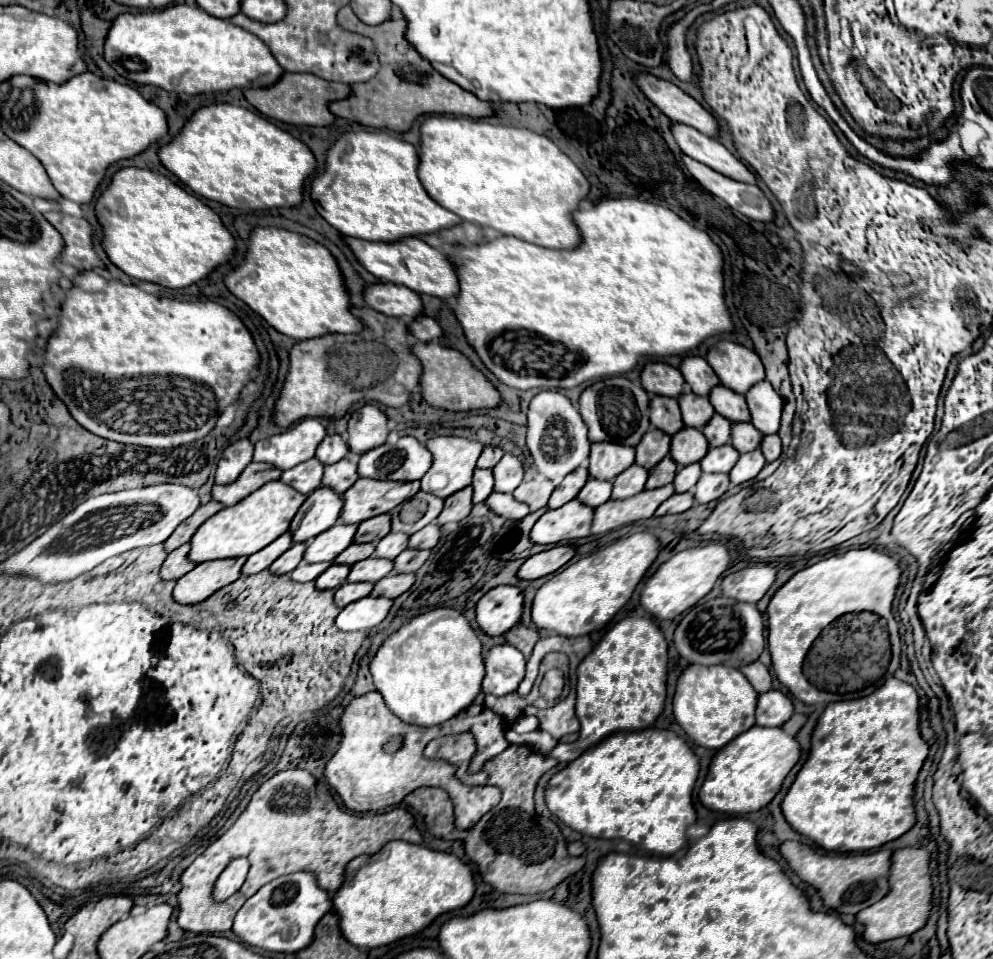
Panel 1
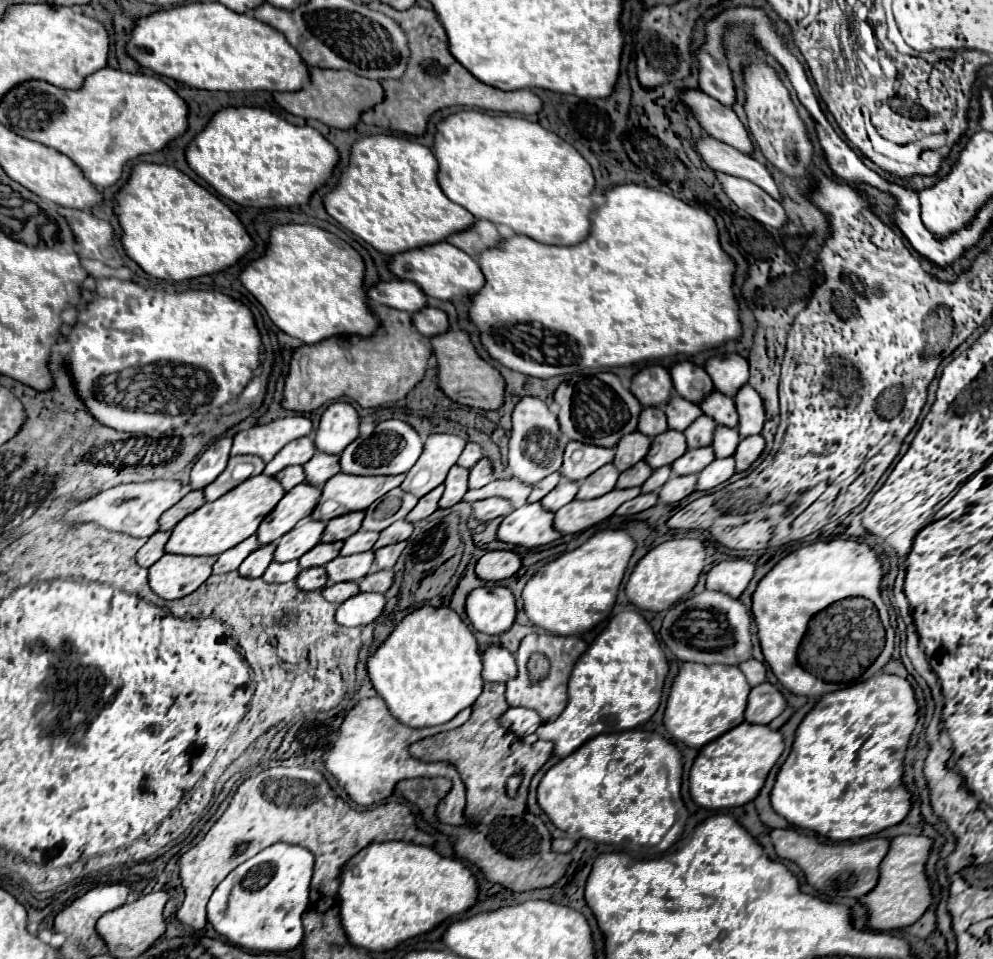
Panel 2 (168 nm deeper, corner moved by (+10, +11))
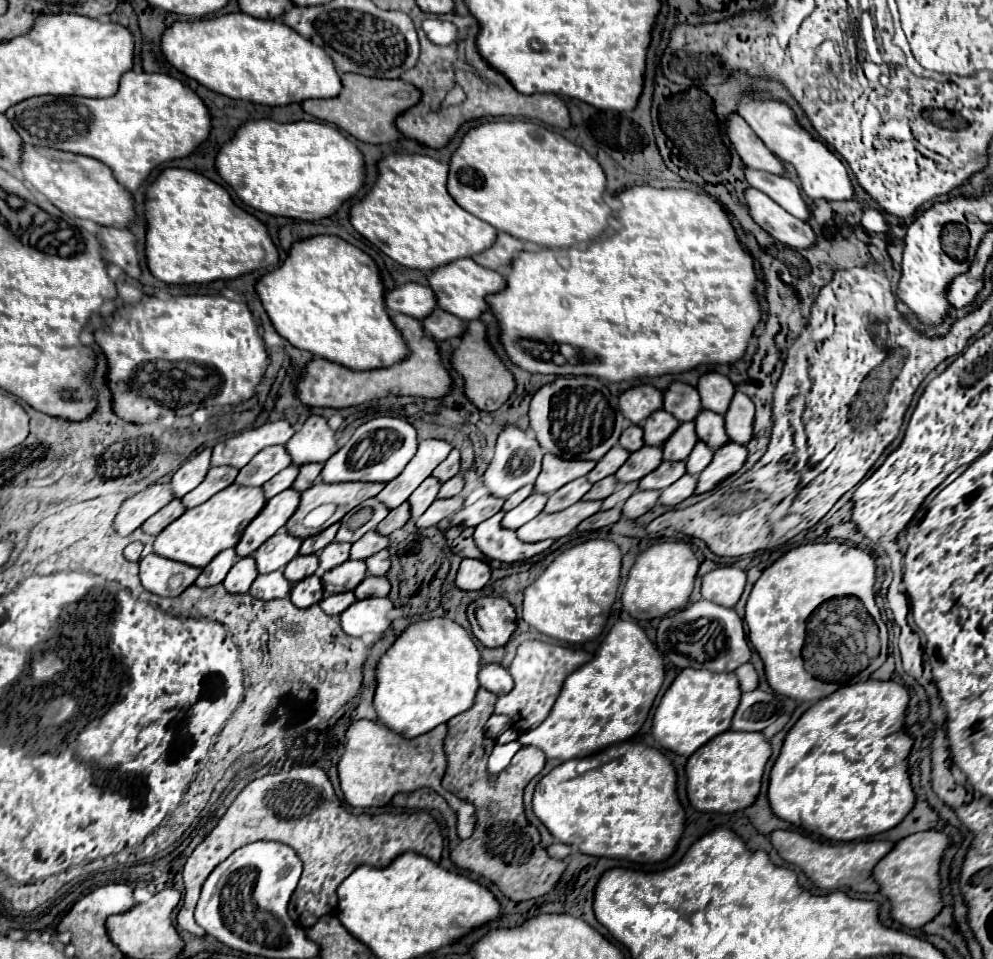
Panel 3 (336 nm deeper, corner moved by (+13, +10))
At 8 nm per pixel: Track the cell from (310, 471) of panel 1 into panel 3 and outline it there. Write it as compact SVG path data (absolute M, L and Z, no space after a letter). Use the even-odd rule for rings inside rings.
M291 465L291 467L287 467L287 469L283 469L283 471L279 471L273 479L269 479L267 483L263 483L263 495L265 495L265 499L271 499L271 497L275 497L277 493L281 493L281 491L285 491L285 489L289 489L291 487L291 483L295 481L295 475L299 473L299 467L295 467L295 465Z

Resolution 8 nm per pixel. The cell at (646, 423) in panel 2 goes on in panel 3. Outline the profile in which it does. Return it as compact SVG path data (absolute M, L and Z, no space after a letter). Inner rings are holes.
M631 425L631 427L627 427L627 429L621 433L617 445L633 453L633 451L637 451L639 447L643 447L643 433L639 431L637 425Z

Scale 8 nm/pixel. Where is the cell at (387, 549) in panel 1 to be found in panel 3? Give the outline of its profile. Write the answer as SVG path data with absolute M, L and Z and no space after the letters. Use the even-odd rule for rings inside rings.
M331 543L331 545L327 545L319 555L319 569L315 571L315 575L321 577L329 569L345 563L347 557L349 557L349 549L351 549L351 543Z

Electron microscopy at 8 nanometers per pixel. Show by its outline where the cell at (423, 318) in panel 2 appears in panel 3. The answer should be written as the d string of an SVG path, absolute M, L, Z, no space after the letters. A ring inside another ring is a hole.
M439 307L427 319L423 319L423 327L437 341L461 337L465 333L465 329L467 329L463 321L459 321L455 315L447 313L447 311L439 309Z

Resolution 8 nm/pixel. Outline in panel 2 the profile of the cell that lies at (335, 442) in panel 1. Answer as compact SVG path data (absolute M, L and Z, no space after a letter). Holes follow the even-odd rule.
M304 436L304 438L296 438L294 442L286 444L282 448L282 452L278 452L274 456L274 460L266 466L264 474L268 476L276 476L280 470L284 470L286 466L294 466L294 464L304 464L308 462L312 456L316 454L316 444L314 444L314 436Z

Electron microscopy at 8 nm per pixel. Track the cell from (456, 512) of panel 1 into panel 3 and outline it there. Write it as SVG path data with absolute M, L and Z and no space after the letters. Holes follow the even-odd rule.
M403 503L403 505L391 509L389 515L379 523L379 527L377 527L375 531L377 531L379 535L389 535L389 533L393 533L395 529L403 527L407 521L409 521L409 507L407 507L407 503Z

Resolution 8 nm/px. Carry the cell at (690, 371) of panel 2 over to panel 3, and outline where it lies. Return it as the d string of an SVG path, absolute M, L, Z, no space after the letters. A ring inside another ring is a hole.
M673 383L665 391L663 409L667 413L671 413L679 423L693 421L695 415L699 415L699 411L701 411L697 389L691 385L685 385L685 383Z

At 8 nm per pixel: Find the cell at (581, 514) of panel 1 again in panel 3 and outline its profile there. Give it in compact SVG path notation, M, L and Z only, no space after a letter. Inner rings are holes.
M503 513L493 515L479 523L473 531L473 541L487 559L495 559L501 563L519 563L551 547L553 541L519 543L519 539L515 539L515 531L503 531L503 527L499 527L501 517Z

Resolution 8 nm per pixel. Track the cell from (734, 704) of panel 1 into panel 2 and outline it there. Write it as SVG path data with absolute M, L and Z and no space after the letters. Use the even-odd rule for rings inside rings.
M684 662L670 688L664 726L674 740L680 740L690 748L702 748L744 722L748 694L750 686L738 666Z

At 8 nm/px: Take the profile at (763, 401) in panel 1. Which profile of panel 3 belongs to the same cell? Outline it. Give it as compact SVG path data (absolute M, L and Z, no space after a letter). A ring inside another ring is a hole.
M737 391L731 399L731 405L729 405L727 413L723 415L725 431L729 435L729 441L747 445L747 439L751 439L753 417L755 417L755 405L751 403L751 399L747 395Z

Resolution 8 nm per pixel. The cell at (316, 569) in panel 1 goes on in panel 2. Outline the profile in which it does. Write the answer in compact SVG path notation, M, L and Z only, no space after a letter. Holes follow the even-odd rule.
M290 560L290 562L272 562L262 578L270 584L282 584L294 580L298 574L300 574L298 560Z

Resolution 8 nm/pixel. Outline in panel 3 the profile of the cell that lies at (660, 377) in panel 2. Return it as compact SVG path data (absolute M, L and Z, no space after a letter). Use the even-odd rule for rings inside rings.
M653 385L631 387L619 397L619 411L631 425L643 423L643 419L647 419L661 407L663 407L663 393Z

